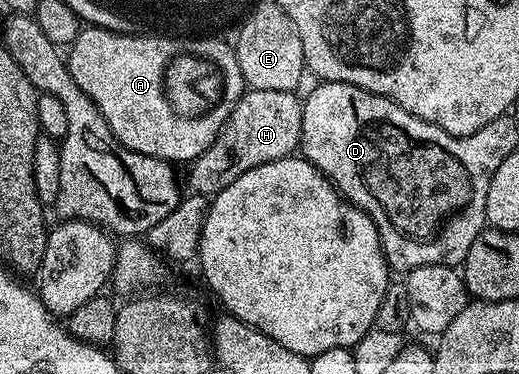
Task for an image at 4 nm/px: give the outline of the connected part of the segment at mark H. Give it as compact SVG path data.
M244 89L213 144L190 163L187 182L185 178L186 189L192 194L214 196L229 188L237 176L245 176L249 168L261 168L261 164L292 157L300 149L302 119L303 103L296 91Z

